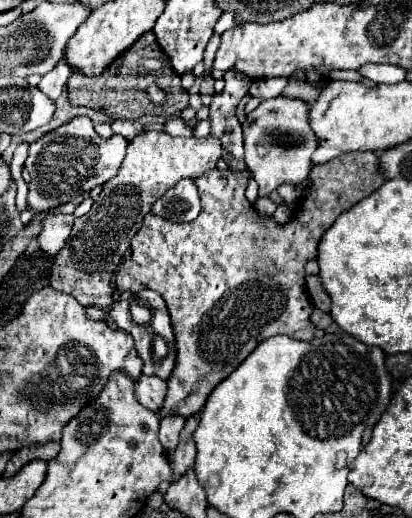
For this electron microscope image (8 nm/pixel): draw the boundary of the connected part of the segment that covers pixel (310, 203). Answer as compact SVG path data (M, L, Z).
M348 152L348 156L340 156L340 160L312 166L310 180L314 190L302 200L302 208L298 208L284 226L276 224L272 216L256 214L244 196L248 180L250 176L232 176L232 172L216 168L196 178L202 198L200 216L186 224L174 224L156 214L148 214L142 228L132 238L130 258L118 270L116 288L120 292L136 294L142 288L156 290L170 312L176 336L176 366L166 380L168 390L158 410L160 416L190 418L198 414L210 392L232 374L262 340L276 334L286 334L304 342L314 338L314 326L310 322L314 306L304 290L304 264L316 258L316 246L332 222L380 188L384 176L378 172L378 152Z

